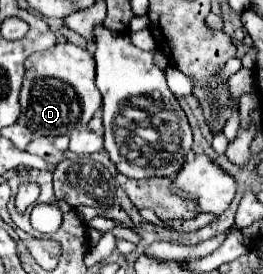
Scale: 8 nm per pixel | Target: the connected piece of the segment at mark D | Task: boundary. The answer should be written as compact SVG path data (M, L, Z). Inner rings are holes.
M57 43L47 51L29 55L25 59L25 79L19 103L19 121L35 135L69 135L73 129L85 127L95 111L101 109L101 93L95 87L93 55L73 43Z

